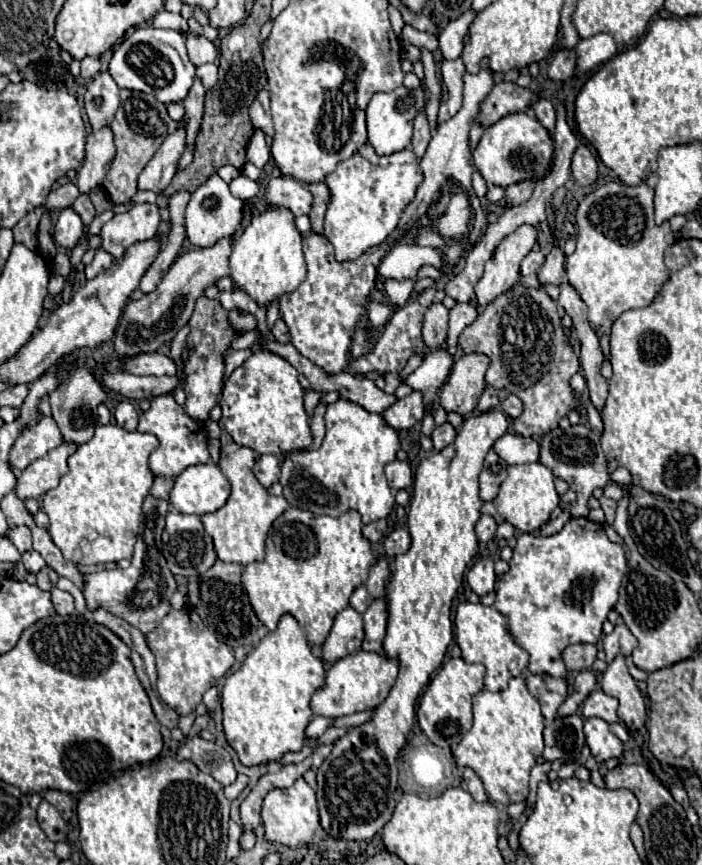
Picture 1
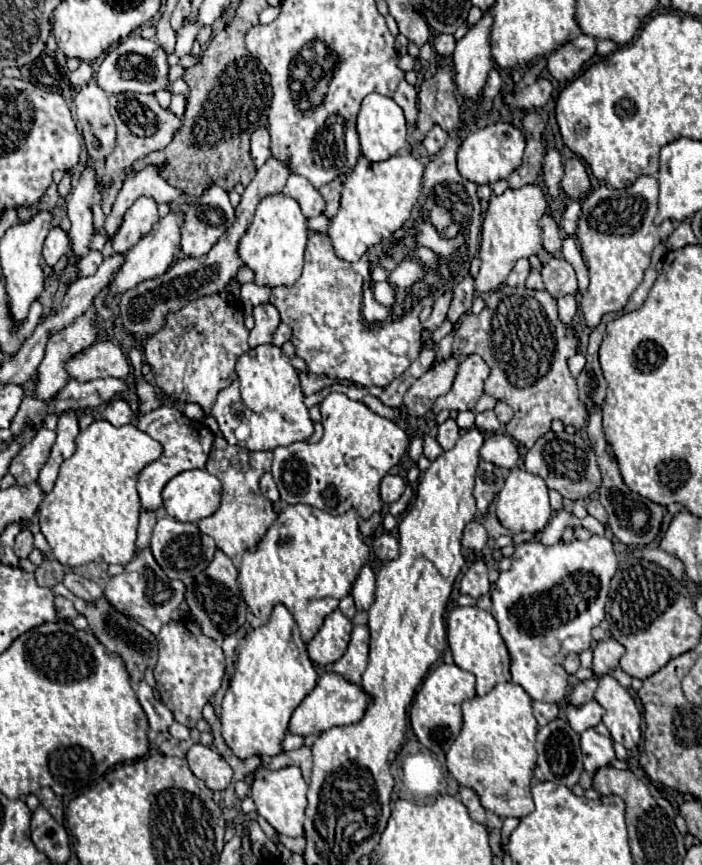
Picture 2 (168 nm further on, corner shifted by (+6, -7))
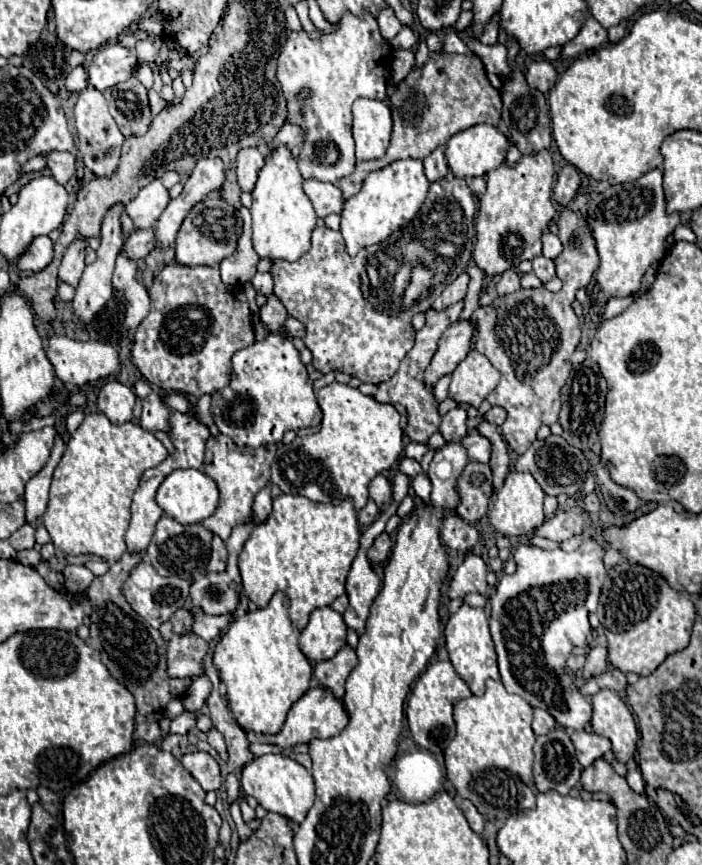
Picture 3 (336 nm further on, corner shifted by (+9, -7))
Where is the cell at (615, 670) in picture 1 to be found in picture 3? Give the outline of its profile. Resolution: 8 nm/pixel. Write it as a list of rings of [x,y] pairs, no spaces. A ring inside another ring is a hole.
[[[600,689],[592,695],[592,731],[612,741],[614,755],[626,763],[636,753],[638,731],[626,703],[612,689]]]

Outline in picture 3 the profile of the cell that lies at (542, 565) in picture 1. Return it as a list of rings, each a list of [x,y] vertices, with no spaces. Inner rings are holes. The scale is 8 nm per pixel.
[[[586,539],[570,553],[520,545],[514,551],[516,573],[500,577],[496,593],[490,597],[490,631],[506,691],[520,695],[532,707],[546,705],[562,727],[576,731],[590,723],[592,703],[580,695],[564,667],[574,647],[586,647],[588,615],[596,613],[600,589],[608,575],[602,557],[604,549],[594,539]]]

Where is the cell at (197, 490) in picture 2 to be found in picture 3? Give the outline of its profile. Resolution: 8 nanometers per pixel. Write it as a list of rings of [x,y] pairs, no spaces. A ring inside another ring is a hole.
[[[178,469],[178,471],[170,473],[164,479],[164,483],[158,487],[156,503],[164,509],[164,513],[168,517],[176,519],[178,523],[184,523],[184,525],[200,523],[202,519],[206,519],[214,513],[214,509],[218,505],[218,487],[200,469]]]

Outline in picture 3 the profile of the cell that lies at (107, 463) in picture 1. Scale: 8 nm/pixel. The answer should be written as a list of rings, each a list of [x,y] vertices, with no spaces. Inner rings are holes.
[[[90,413],[70,435],[66,451],[54,469],[50,501],[42,517],[52,543],[64,555],[96,555],[116,563],[126,551],[124,535],[130,523],[132,493],[142,473],[168,457],[166,447],[134,423],[112,425],[104,413]]]

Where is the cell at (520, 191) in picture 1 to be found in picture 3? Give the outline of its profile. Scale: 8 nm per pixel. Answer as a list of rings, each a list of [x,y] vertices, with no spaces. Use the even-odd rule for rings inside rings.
[[[514,69],[510,81],[506,85],[502,85],[502,99],[504,99],[504,109],[502,109],[502,119],[506,123],[506,129],[510,131],[520,155],[528,155],[528,151],[544,151],[550,149],[552,143],[552,133],[550,133],[550,113],[548,113],[548,105],[546,105],[546,97],[532,89],[526,79],[524,73]]]

